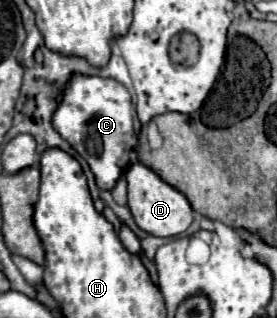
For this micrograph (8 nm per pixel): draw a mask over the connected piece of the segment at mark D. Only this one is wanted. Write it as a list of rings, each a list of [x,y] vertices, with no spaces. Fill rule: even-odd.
[[[135,162],[127,168],[125,172],[127,184],[129,184],[129,208],[133,214],[135,224],[145,230],[147,234],[153,236],[179,236],[183,234],[191,222],[193,222],[193,208],[187,202],[187,198],[177,192],[173,186],[169,186],[167,182],[163,182],[151,168]]]

